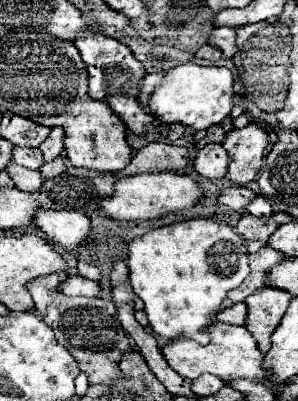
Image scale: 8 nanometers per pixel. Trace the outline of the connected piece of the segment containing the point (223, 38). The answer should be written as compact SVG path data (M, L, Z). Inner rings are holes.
M215 27L213 33L209 33L209 43L219 47L225 57L233 57L237 53L237 33L229 27Z

